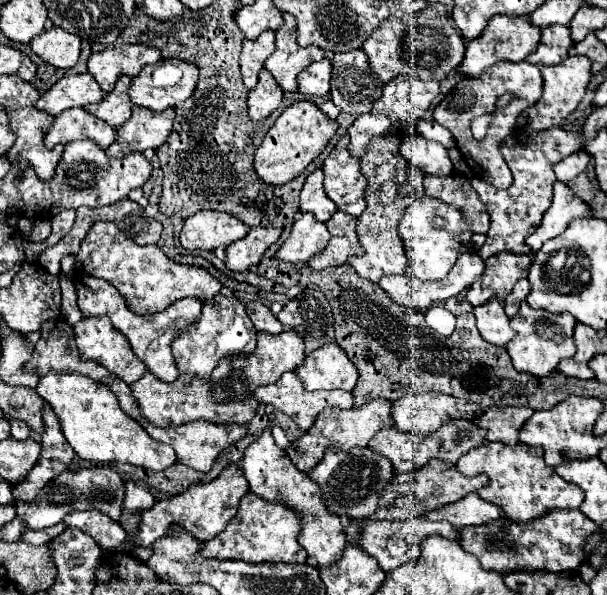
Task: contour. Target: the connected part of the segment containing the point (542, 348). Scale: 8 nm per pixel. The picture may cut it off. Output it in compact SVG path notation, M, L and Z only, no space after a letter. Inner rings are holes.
M524 302L520 306L518 314L514 318L510 318L510 326L518 334L516 334L514 340L510 340L506 344L506 350L510 354L512 366L518 372L526 372L526 374L534 374L538 378L544 378L544 376L548 376L556 370L556 366L562 358L576 354L576 346L574 346L574 340L572 340L576 320L572 320L572 316L568 316L568 314L552 316L550 312L534 310Z

